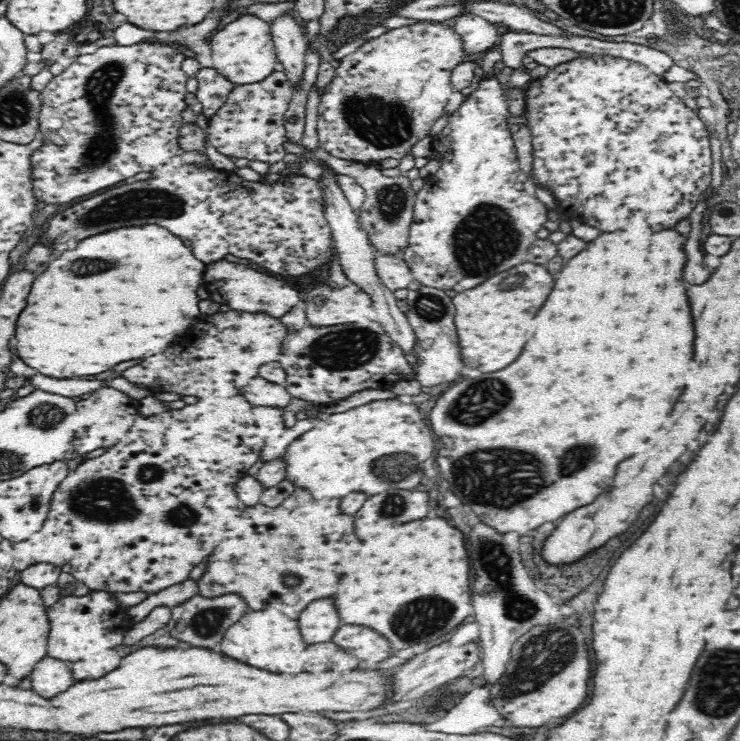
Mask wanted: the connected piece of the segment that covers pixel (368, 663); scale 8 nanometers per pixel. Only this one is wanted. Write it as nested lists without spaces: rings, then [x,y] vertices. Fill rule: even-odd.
[[[341,624],[331,639],[353,654],[359,661],[357,666],[364,670],[379,668],[380,662],[393,654],[390,641],[366,626]]]

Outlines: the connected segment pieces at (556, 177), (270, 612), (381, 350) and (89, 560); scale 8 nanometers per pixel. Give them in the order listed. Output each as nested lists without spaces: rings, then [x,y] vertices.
[[[582,53],[576,60],[550,67],[546,76],[532,81],[525,90],[523,112],[528,119],[528,128],[531,129],[532,135],[533,162],[530,178],[537,186],[548,188],[552,192],[557,200],[556,211],[569,219],[594,226],[602,232],[614,232],[626,228],[648,230],[654,226],[676,226],[678,220],[689,216],[703,194],[710,188],[712,180],[710,134],[704,122],[692,111],[691,99],[681,99],[674,95],[662,76],[650,72],[650,69],[642,64],[612,56]]]
[[[274,609],[250,610],[242,615],[238,622],[224,633],[224,638],[220,642],[220,650],[226,656],[236,658],[244,664],[270,670],[270,672],[278,672],[278,674],[304,672],[304,664],[306,664],[306,656],[302,654],[306,652],[306,644],[302,640],[297,619],[287,617],[284,613]]]
[[[377,320],[328,326],[308,324],[284,337],[278,358],[287,374],[286,390],[291,396],[317,406],[335,405],[337,400],[361,390],[390,390],[396,382],[416,376],[402,348],[393,342]]]
[[[243,394],[230,398],[206,396],[195,404],[187,404],[180,409],[170,409],[156,415],[142,416],[136,420],[122,441],[106,449],[101,456],[84,460],[76,470],[68,473],[68,477],[54,492],[50,511],[44,520],[42,530],[38,534],[34,534],[32,540],[13,544],[14,571],[21,572],[36,563],[50,563],[60,567],[61,572],[69,572],[92,591],[111,593],[140,592],[140,590],[157,593],[169,586],[188,580],[194,566],[198,566],[200,562],[204,562],[204,558],[211,556],[211,552],[214,552],[214,548],[221,543],[237,516],[240,516],[247,507],[238,499],[235,487],[243,477],[248,476],[248,470],[260,458],[260,452],[254,452],[254,448],[264,448],[264,442],[258,436],[258,428],[254,424],[254,419],[252,403]]]

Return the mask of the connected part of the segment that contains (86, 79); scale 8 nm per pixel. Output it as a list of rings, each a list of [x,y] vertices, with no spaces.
[[[142,41],[130,46],[109,45],[99,47],[93,54],[78,56],[76,62],[72,62],[69,68],[66,68],[58,76],[52,76],[51,81],[41,90],[41,111],[39,114],[39,132],[43,137],[43,144],[32,156],[32,191],[36,202],[45,202],[46,204],[68,204],[76,198],[82,198],[84,194],[94,194],[102,188],[117,186],[118,182],[126,180],[138,174],[138,172],[152,172],[152,169],[166,164],[172,156],[178,156],[182,150],[180,148],[178,137],[180,128],[184,126],[180,113],[188,108],[185,96],[189,92],[186,90],[186,80],[189,76],[181,69],[186,56],[182,54],[184,45],[168,43],[166,41]]]

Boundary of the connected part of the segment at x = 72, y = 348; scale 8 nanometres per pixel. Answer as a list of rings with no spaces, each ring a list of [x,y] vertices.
[[[145,224],[144,226],[130,226],[130,228],[118,228],[118,230],[110,230],[98,236],[90,236],[88,240],[78,242],[78,246],[74,250],[66,250],[58,260],[52,260],[50,266],[46,268],[46,272],[42,272],[34,284],[32,284],[32,292],[28,296],[26,308],[24,312],[18,316],[18,324],[16,324],[16,344],[18,344],[18,356],[30,366],[36,368],[40,374],[44,376],[52,376],[55,379],[76,378],[76,376],[88,376],[88,374],[100,374],[106,372],[108,368],[126,362],[126,360],[134,360],[134,358],[148,358],[152,354],[162,352],[164,348],[174,344],[180,339],[192,322],[200,316],[198,312],[198,296],[196,290],[198,286],[204,282],[204,270],[207,265],[194,257],[190,252],[191,247],[185,246],[184,242],[178,236],[166,230],[166,227],[157,224]]]

